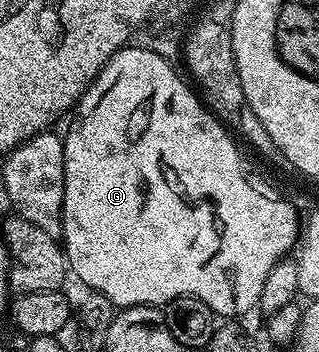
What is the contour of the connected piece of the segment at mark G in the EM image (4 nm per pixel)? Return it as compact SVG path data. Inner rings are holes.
M131 44L116 52L104 63L104 67L96 75L96 79L84 91L78 100L74 122L70 130L64 133L64 207L62 208L61 244L66 250L66 264L69 272L74 273L86 284L87 290L108 295L115 307L132 305L165 306L167 301L177 297L195 297L200 299L222 319L230 319L234 312L246 313L257 306L264 279L268 279L268 271L277 261L283 260L290 248L293 250L300 241L300 213L290 213L290 209L278 205L270 205L270 201L262 201L258 193L250 190L247 181L238 177L238 154L230 149L236 141L226 134L227 126L223 124L206 107L197 92L194 93L182 82L175 66L165 61L150 47L141 49ZM218 165L222 165L222 189L218 189ZM218 209L222 209L222 225L218 225Z

